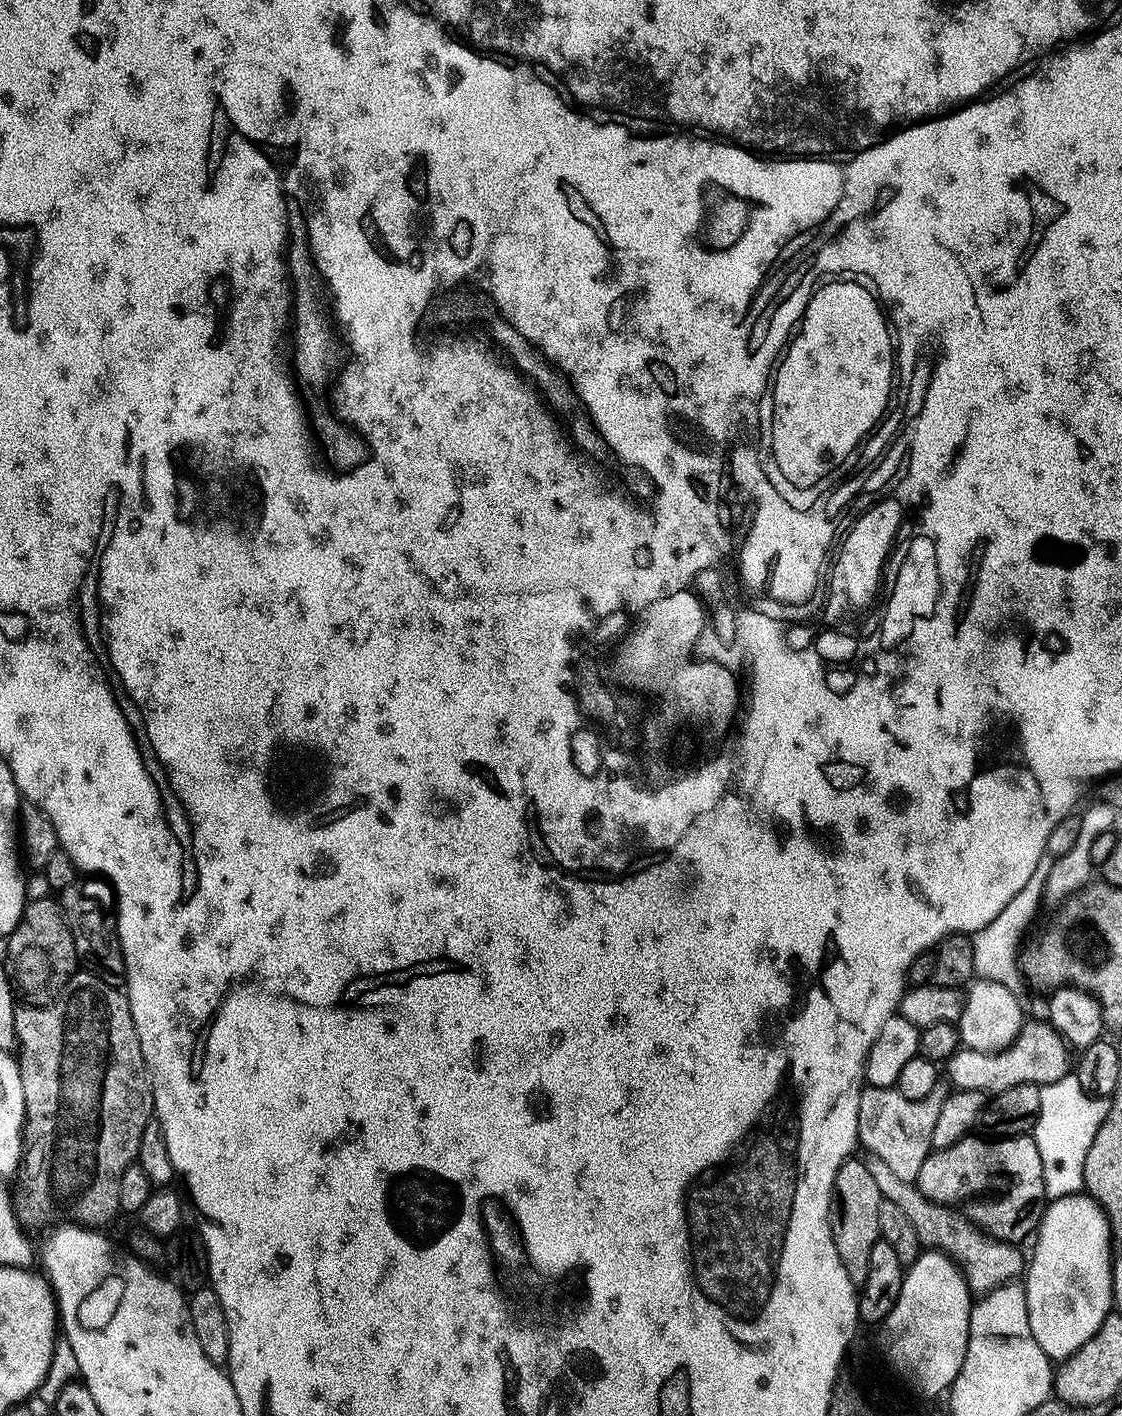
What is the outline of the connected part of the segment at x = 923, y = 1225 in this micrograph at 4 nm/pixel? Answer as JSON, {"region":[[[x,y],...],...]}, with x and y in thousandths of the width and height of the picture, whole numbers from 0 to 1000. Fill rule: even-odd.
{"region":[[[771,816],[769,817],[772,826],[779,832],[783,837],[785,845],[797,852],[804,854],[804,857],[811,860],[811,866],[815,866],[815,871],[818,871],[821,879],[827,883],[842,884],[847,889],[856,895],[856,899],[861,903],[863,911],[867,914],[884,912],[889,908],[903,906],[906,901],[914,898],[914,887],[908,884],[905,878],[897,876],[888,876],[877,870],[871,864],[867,864],[858,856],[845,852],[844,850],[837,850],[827,847],[825,843],[822,843],[816,835],[802,833],[790,821],[786,821],[782,816]]]}

